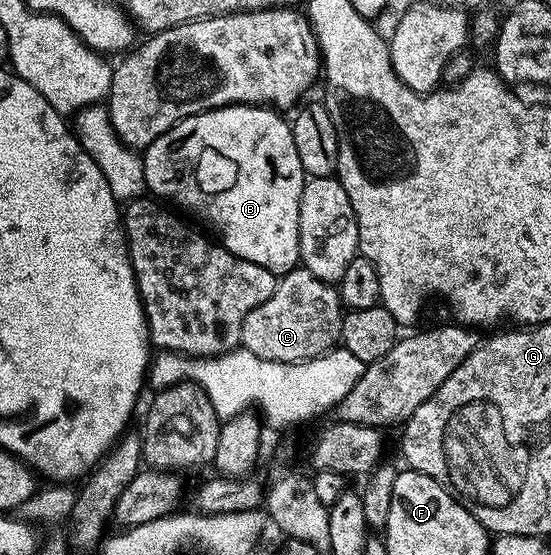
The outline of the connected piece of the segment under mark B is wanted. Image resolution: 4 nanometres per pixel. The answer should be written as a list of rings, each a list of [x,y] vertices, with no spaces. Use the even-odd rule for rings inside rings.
[[[235,103],[233,107],[219,107],[211,111],[204,111],[201,115],[191,115],[174,124],[162,137],[158,137],[149,147],[143,148],[144,176],[146,188],[157,200],[169,199],[181,207],[181,212],[189,211],[196,219],[201,219],[209,232],[216,231],[215,238],[220,246],[225,247],[230,253],[242,257],[246,261],[254,261],[254,265],[262,265],[262,269],[271,271],[273,275],[282,277],[287,271],[300,263],[300,238],[298,237],[298,217],[300,216],[300,198],[306,182],[306,176],[302,169],[302,161],[298,161],[298,148],[294,146],[294,133],[291,122],[284,119],[279,110],[263,105],[249,105]]]

